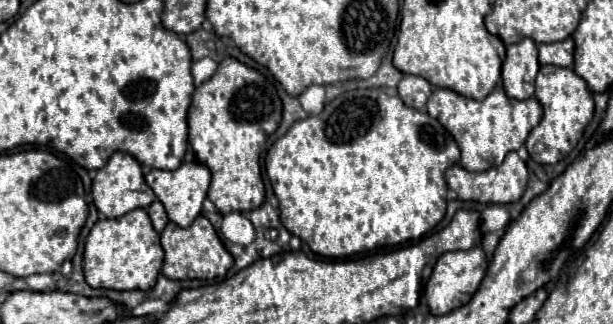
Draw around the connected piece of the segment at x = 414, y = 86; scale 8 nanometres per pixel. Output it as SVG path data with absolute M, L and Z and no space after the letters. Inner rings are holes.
M404 75L402 81L398 83L398 95L404 101L404 105L418 109L418 111L426 111L426 101L432 93L432 85L418 75Z

